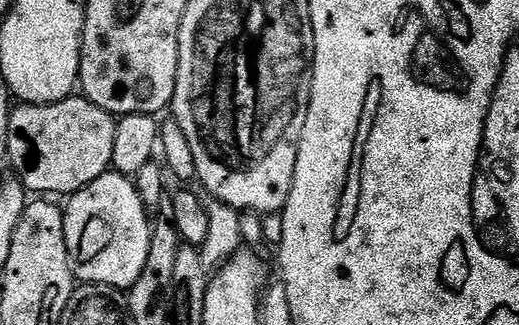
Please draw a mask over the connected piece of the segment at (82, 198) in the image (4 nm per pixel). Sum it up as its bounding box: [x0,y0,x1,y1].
[64,172,151,292]

